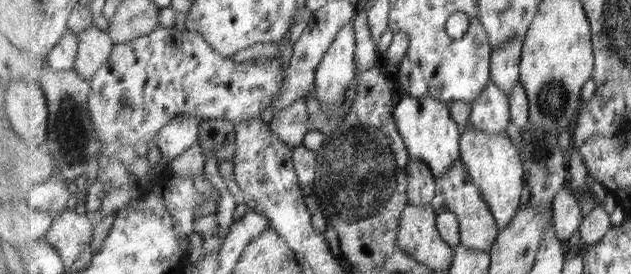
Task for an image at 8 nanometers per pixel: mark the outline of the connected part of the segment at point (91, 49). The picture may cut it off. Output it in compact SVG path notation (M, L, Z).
M93 26L77 34L80 41L75 69L85 80L92 81L97 71L109 60L115 44L107 30Z

